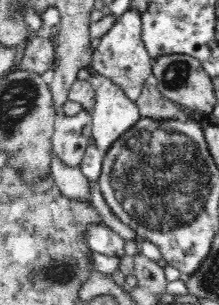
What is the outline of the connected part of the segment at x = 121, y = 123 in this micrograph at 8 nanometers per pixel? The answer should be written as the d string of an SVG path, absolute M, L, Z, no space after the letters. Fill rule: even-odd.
M92 67L81 69L78 72L77 79L84 79L92 85L96 92L94 109L91 115L92 131L94 145L98 150L105 153L112 147L112 144L130 129L142 117L136 103L132 102L120 86L114 84L110 79L100 75Z

